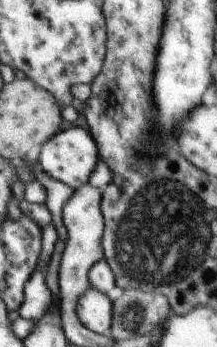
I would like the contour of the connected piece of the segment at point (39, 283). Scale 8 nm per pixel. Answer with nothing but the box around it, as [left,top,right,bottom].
[18,266,53,322]

